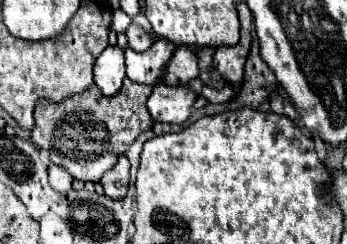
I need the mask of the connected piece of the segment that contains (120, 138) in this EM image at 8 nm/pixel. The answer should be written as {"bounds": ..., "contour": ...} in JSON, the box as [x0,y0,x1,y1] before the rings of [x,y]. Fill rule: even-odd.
{"bounds":[30,86,154,182],"contour":[[[138,86],[136,90],[130,90],[128,94],[124,94],[128,98],[128,102],[122,94],[116,94],[112,98],[102,98],[102,102],[100,102],[100,96],[94,96],[96,98],[94,112],[90,112],[90,114],[78,112],[78,104],[72,104],[70,98],[62,100],[58,104],[52,100],[40,100],[34,110],[36,126],[30,132],[30,140],[40,150],[46,150],[50,154],[52,164],[66,168],[76,180],[98,182],[100,178],[84,178],[84,140],[86,140],[86,148],[92,150],[92,162],[96,166],[98,166],[98,162],[102,162],[100,166],[112,168],[116,164],[118,156],[126,152],[126,148],[138,138],[138,134],[142,130],[152,128],[154,120],[148,116],[148,108],[146,108],[146,100],[148,100],[150,92],[152,92],[150,86]],[[130,104],[136,104],[136,106],[130,108]]]}

